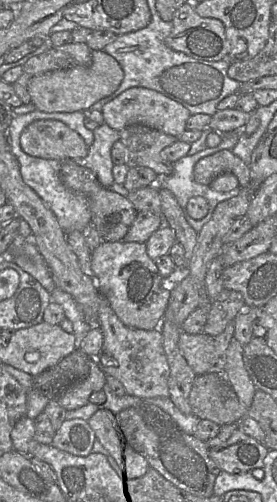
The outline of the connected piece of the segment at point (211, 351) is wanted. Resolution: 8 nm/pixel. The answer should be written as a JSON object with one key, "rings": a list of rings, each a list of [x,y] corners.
{"rings":[[[231,321],[224,331],[216,336],[205,333],[188,334],[181,332],[179,348],[195,374],[223,374],[226,351],[234,338],[235,323]]]}

